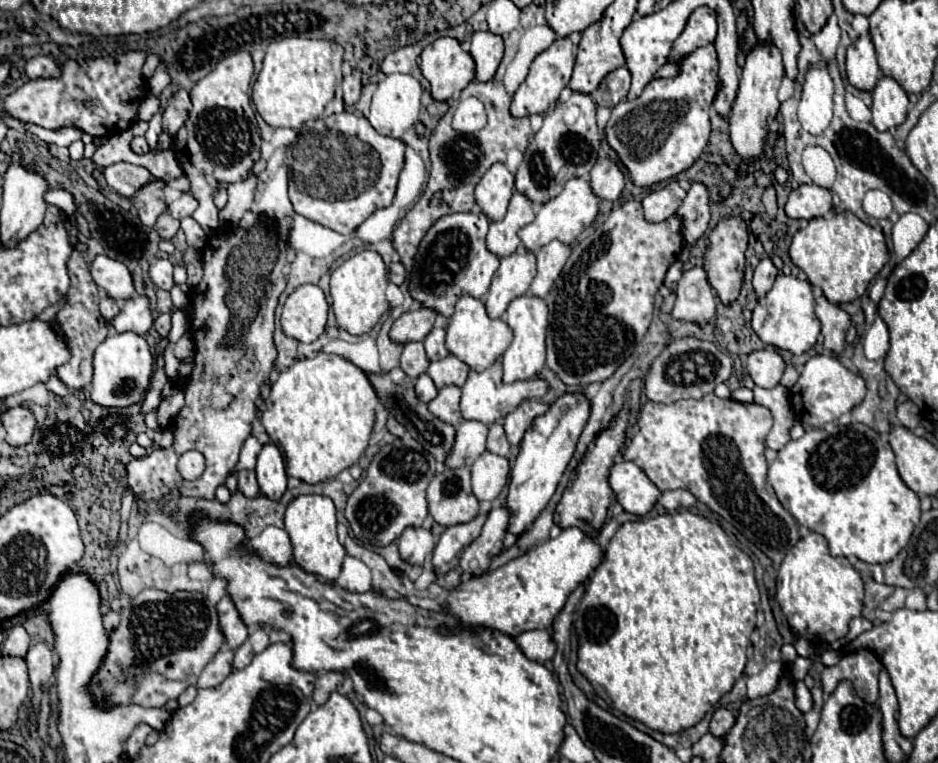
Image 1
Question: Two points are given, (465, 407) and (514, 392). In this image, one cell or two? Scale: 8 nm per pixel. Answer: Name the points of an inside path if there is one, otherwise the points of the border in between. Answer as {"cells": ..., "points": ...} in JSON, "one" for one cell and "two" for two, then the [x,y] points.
{"cells":"one","points":[[470,399],[490,393]]}

